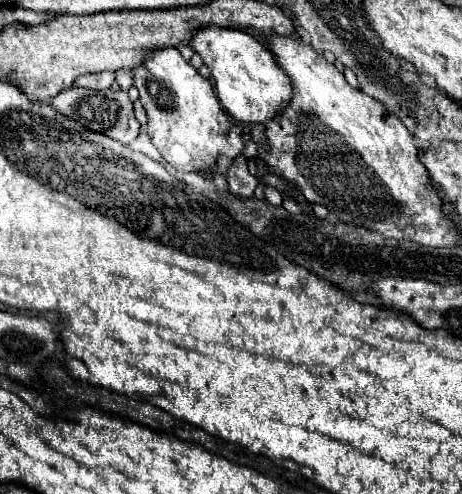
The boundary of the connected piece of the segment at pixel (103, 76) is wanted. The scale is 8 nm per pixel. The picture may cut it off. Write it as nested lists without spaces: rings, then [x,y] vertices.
[[[100,72],[100,74],[86,74],[80,76],[74,86],[82,86],[82,88],[90,88],[90,90],[106,90],[110,88],[114,82],[114,72]]]

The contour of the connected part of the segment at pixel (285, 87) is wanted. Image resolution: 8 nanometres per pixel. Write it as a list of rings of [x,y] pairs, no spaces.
[[[206,26],[196,28],[190,38],[190,48],[200,54],[204,64],[208,66],[214,82],[214,92],[222,104],[222,108],[238,122],[264,124],[274,116],[282,114],[284,106],[292,98],[292,86],[288,76],[284,76],[282,68],[272,58],[272,52],[260,44],[254,36],[238,32],[236,28],[220,28]]]

